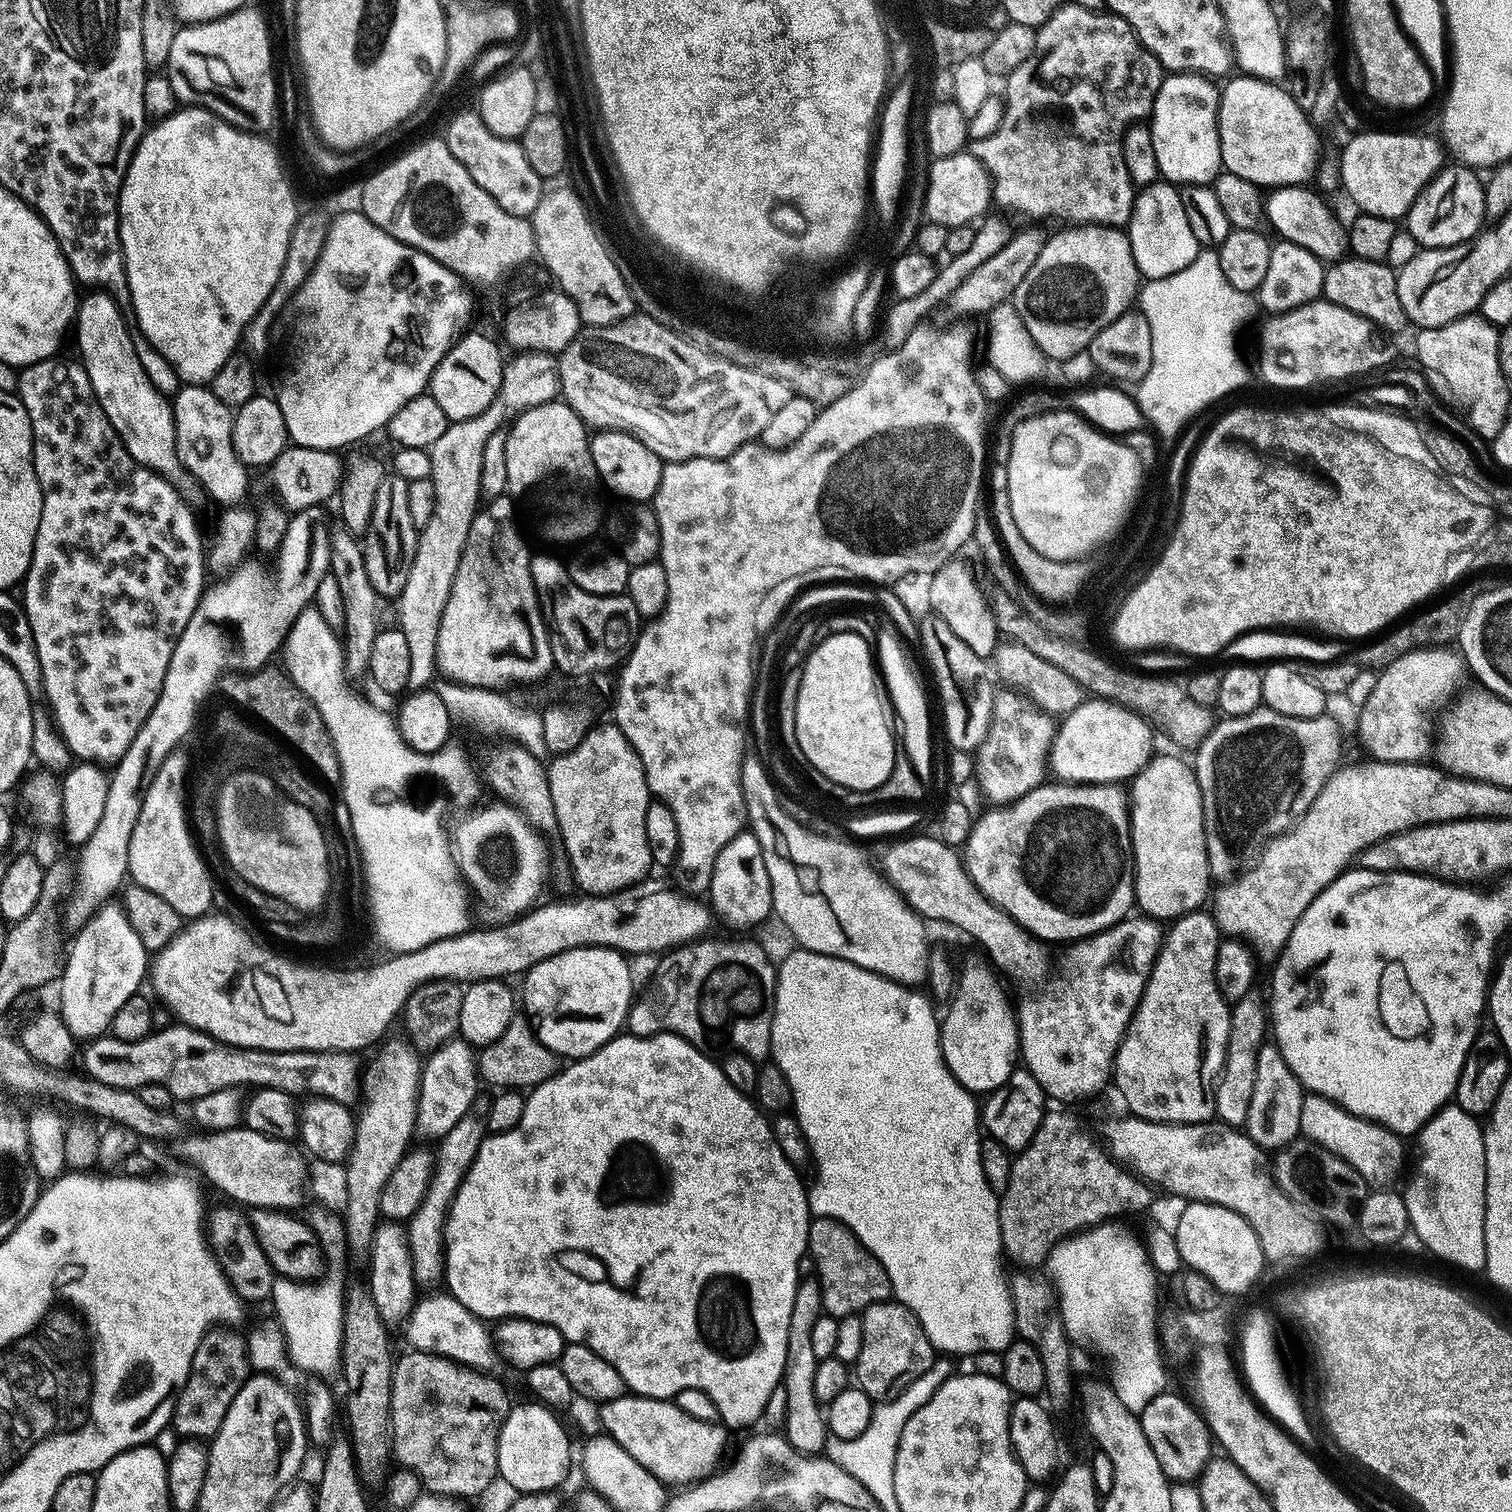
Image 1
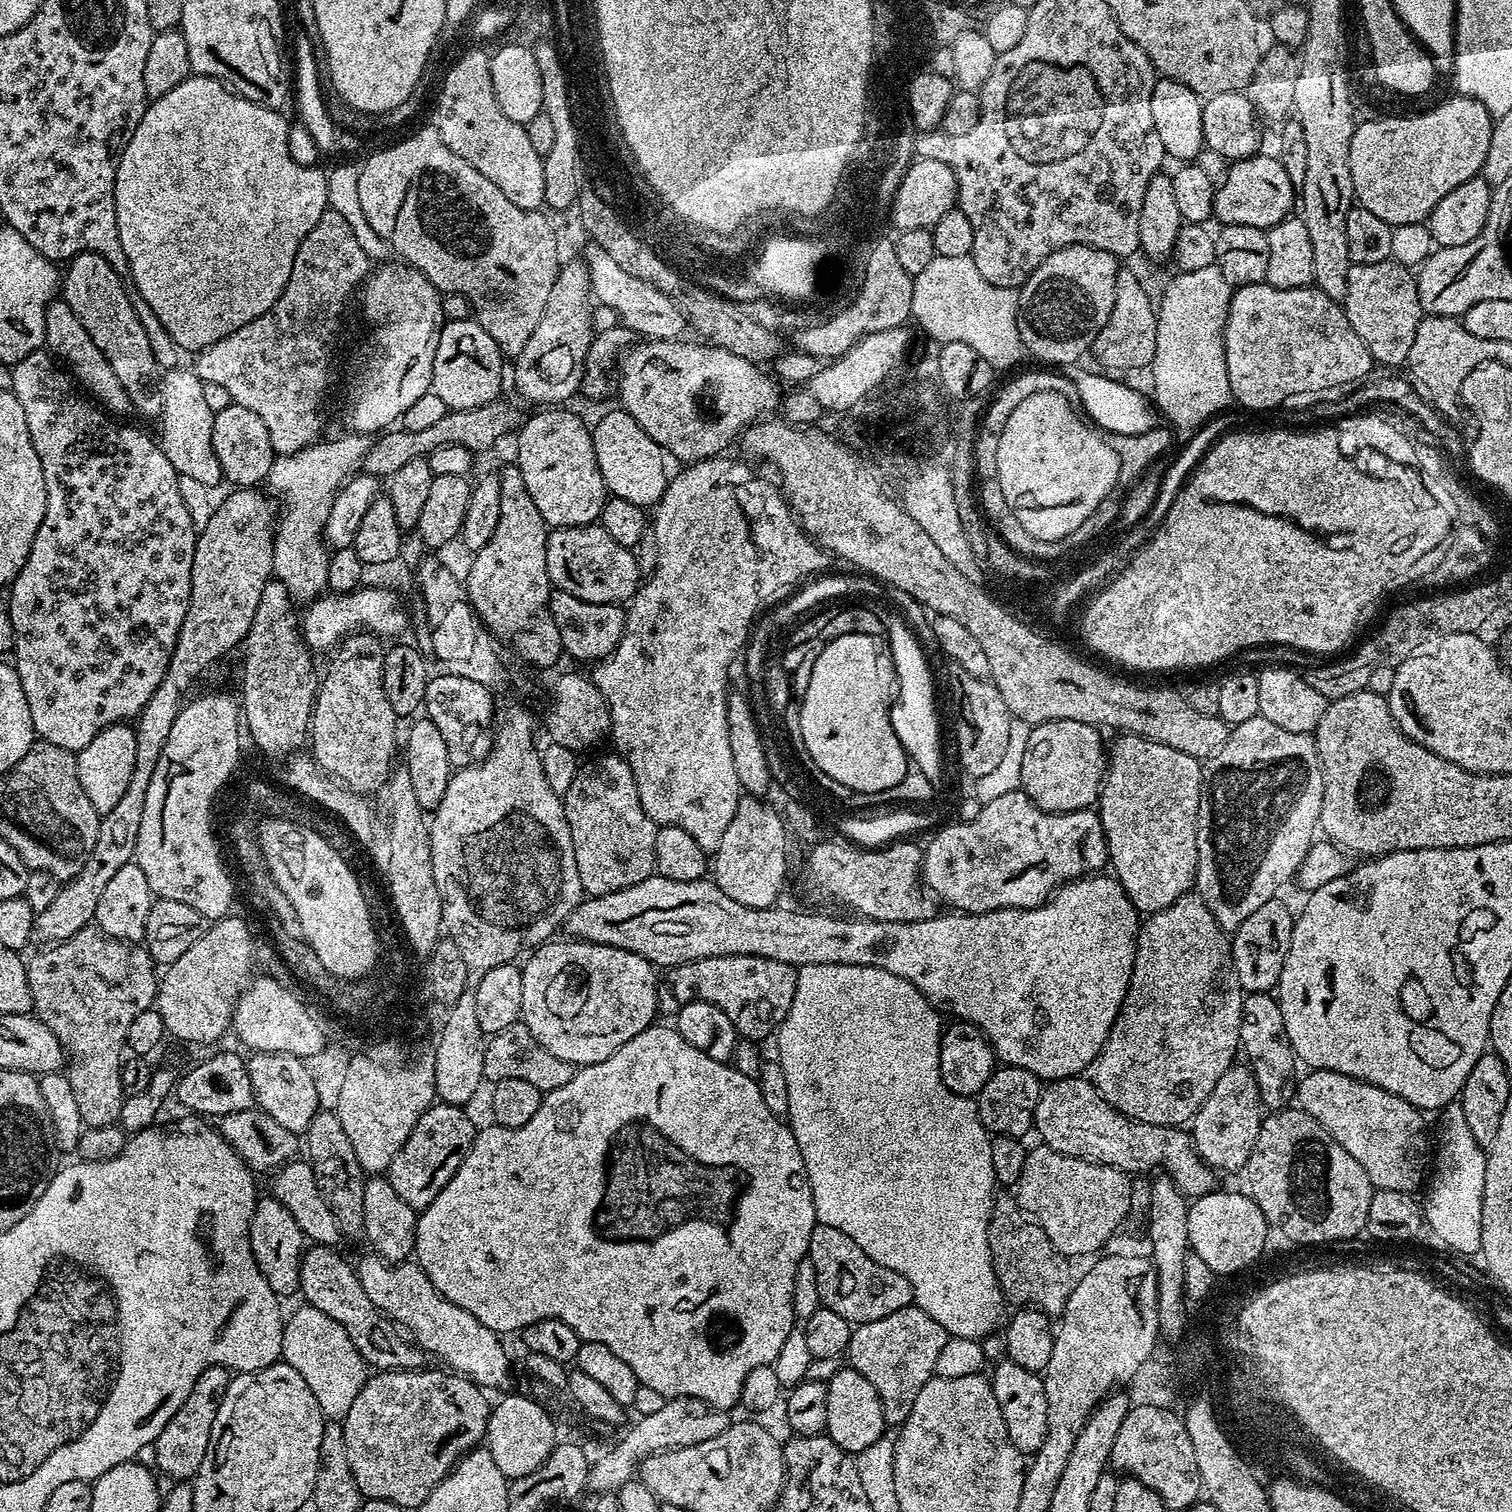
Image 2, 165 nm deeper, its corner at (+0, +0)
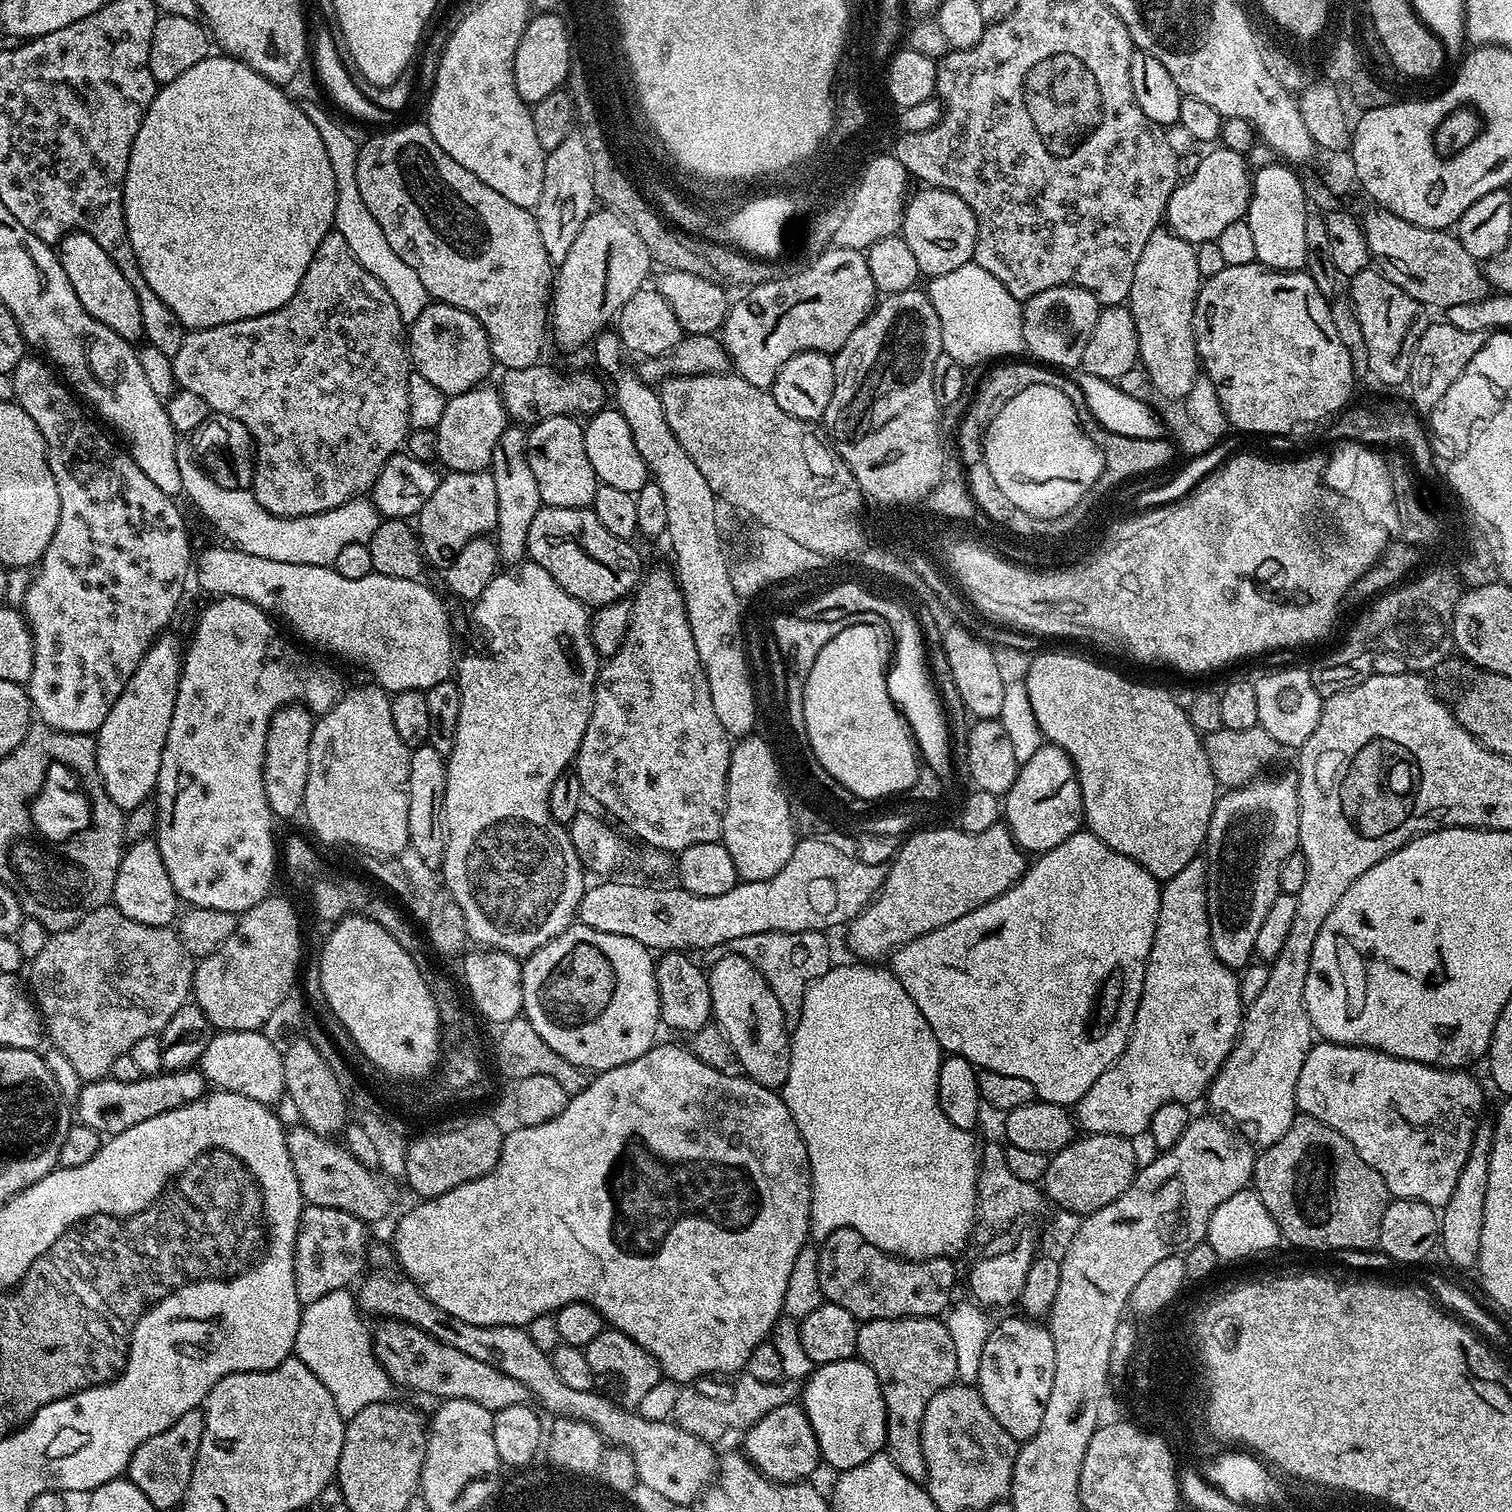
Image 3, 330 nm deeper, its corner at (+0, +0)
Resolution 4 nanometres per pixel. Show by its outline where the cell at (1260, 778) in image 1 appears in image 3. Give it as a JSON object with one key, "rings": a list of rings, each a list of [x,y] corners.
{"rings":[[[1297,773],[1267,776],[1243,784],[1241,788],[1221,791],[1208,823],[1210,938],[1214,954],[1233,970],[1247,968],[1253,959],[1258,929],[1270,906],[1274,906],[1274,898],[1281,895],[1278,870],[1282,870],[1282,862],[1286,862],[1286,858],[1300,846]]]}

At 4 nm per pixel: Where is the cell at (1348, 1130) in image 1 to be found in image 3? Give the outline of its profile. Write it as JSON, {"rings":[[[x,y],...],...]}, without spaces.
{"rings":[[[1313,1043],[1310,1054],[1306,1054],[1306,1062],[1302,1062],[1302,1074],[1298,1074],[1298,1086],[1296,1087],[1296,1106],[1305,1116],[1318,1118],[1318,1122],[1326,1122],[1354,1150],[1358,1150],[1358,1158],[1366,1162],[1366,1166],[1374,1166],[1378,1174],[1382,1174],[1382,1182],[1386,1182],[1389,1197],[1397,1200],[1417,1200],[1423,1204],[1428,1204],[1437,1210],[1443,1209],[1446,1202],[1450,1202],[1450,1194],[1454,1194],[1454,1186],[1458,1186],[1458,1174],[1462,1174],[1462,1166],[1466,1166],[1466,1158],[1470,1154],[1470,1146],[1474,1142],[1476,1127],[1482,1123],[1480,1116],[1484,1112],[1484,1092],[1480,1089],[1480,1084],[1471,1076],[1471,1071],[1457,1070],[1455,1068],[1438,1068],[1434,1064],[1423,1064],[1413,1060],[1403,1060],[1394,1058],[1390,1054],[1381,1052],[1378,1048],[1355,1048],[1353,1044],[1333,1044]]]}

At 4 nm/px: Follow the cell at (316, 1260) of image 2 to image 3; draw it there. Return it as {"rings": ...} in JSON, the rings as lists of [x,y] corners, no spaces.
{"rings":[[[384,1318],[377,1324],[380,1325],[371,1329],[372,1349],[393,1385],[440,1396],[441,1401],[473,1400],[493,1414],[506,1410],[506,1406],[529,1403],[526,1386],[510,1378],[510,1374],[502,1374],[502,1370],[494,1370],[494,1366],[486,1366],[486,1362],[478,1362],[478,1358],[470,1358],[462,1350],[454,1350],[454,1346],[446,1346],[446,1342],[438,1342],[438,1338],[401,1320]]]}

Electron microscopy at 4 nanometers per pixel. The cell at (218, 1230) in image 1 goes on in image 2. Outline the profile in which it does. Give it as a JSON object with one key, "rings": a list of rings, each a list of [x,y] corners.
{"rings":[[[271,1198],[257,1199],[252,1220],[248,1223],[248,1237],[252,1253],[266,1282],[270,1282],[277,1296],[295,1297],[300,1291],[300,1262],[306,1251],[306,1237],[298,1222],[294,1222],[288,1208],[282,1207],[277,1200]]]}

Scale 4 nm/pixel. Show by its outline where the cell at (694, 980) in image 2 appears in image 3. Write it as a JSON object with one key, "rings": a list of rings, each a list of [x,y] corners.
{"rings":[[[763,932],[750,934],[746,938],[734,938],[734,942],[726,948],[729,953],[746,957],[764,975],[774,998],[778,998],[778,1006],[782,1006],[786,1026],[791,1030],[802,1014],[804,992],[808,985],[822,978],[833,963],[828,938],[822,932]]]}

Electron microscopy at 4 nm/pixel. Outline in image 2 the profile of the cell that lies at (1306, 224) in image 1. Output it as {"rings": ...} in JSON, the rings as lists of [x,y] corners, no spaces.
{"rings":[[[1275,155],[1247,156],[1229,167],[1226,178],[1216,188],[1215,219],[1221,225],[1237,224],[1265,230],[1287,220],[1298,200],[1298,192],[1292,188],[1290,177]]]}

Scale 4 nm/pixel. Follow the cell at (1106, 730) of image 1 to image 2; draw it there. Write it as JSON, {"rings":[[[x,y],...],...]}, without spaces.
{"rings":[[[1051,720],[1029,731],[1026,754],[1022,754],[1020,788],[1044,812],[1073,812],[1097,803],[1106,775],[1106,744],[1100,741],[1101,729],[1095,724],[1073,720]]]}

